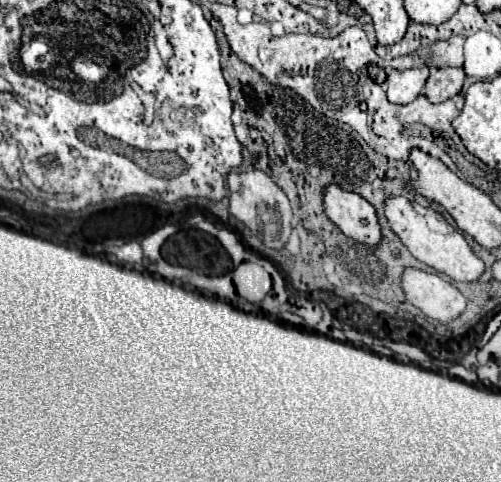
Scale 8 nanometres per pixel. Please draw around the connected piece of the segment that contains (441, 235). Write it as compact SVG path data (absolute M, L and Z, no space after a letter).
M387 196L385 198L385 218L389 220L391 230L401 238L401 242L409 248L409 252L427 266L447 274L453 280L461 282L475 282L483 270L485 264L473 254L467 240L461 232L457 232L451 224L443 220L441 214L437 214L431 208L423 208L417 202L407 200L405 196Z

